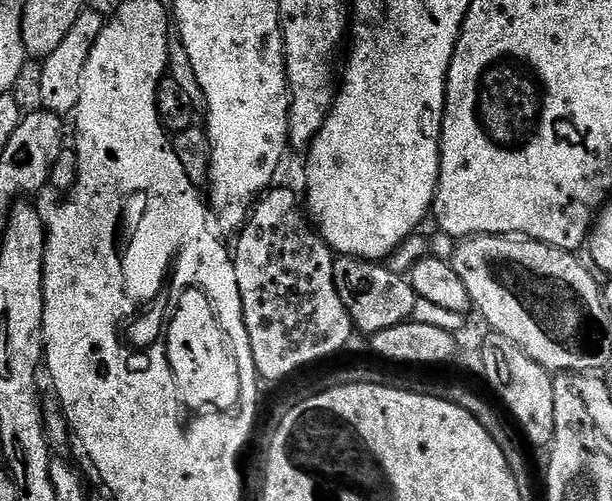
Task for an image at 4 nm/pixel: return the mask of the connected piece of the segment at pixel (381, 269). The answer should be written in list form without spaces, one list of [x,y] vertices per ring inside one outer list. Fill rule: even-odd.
[[[339,257],[334,263],[334,283],[336,284],[336,292],[340,296],[340,300],[344,304],[344,308],[348,312],[350,321],[355,331],[363,330],[366,336],[375,334],[376,332],[384,332],[384,328],[392,328],[398,326],[402,322],[411,321],[415,317],[414,302],[416,303],[416,295],[413,290],[403,288],[397,290],[396,287],[404,282],[404,278],[397,274],[394,270],[389,270],[386,264],[377,264],[375,262],[367,262],[365,260],[357,260]]]

